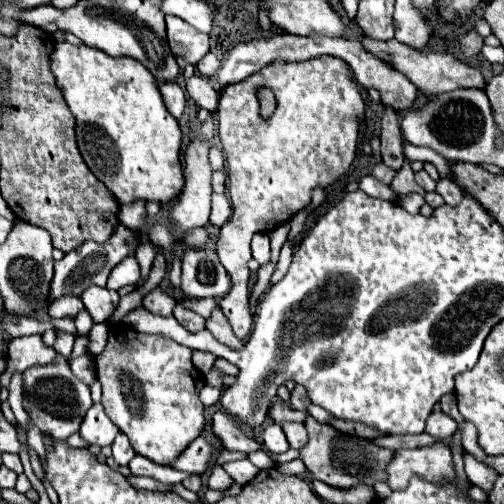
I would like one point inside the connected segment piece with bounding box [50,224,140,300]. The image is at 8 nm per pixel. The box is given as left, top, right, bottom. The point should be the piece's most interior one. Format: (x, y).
(92, 263)

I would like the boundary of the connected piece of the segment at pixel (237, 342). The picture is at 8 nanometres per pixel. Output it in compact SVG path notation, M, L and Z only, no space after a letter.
M216 308L216 310L212 312L212 318L206 320L206 328L214 334L214 338L216 338L218 342L226 344L228 348L232 348L232 350L244 348L244 342L242 342L240 338L236 338L236 334L232 332L232 326L228 324L228 320L226 320L226 316L220 312L220 308Z

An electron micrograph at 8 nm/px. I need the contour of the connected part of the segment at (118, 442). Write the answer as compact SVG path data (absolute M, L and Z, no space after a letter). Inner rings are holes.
M118 434L114 444L112 444L112 458L120 464L120 466L128 466L128 462L136 456L136 452L132 450L128 438L124 434Z

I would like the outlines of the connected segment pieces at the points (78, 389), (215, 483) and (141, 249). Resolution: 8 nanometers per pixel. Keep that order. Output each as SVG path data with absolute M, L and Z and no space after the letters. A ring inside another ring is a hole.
M58 356L48 366L30 368L24 376L24 410L32 418L32 422L40 428L40 432L48 434L54 440L66 440L74 432L78 432L84 414L92 406L90 388L78 380L68 366L68 360L64 356Z
M214 466L212 472L210 472L210 478L208 478L208 486L212 490L222 490L224 492L224 490L230 488L230 484L232 484L232 478L224 472L224 468Z
M142 242L138 248L136 248L136 260L138 260L138 264L140 264L140 268L142 268L142 278L140 278L140 282L136 284L136 286L140 286L144 280L146 280L146 276L148 276L148 272L150 272L150 266L152 266L152 260L154 260L154 256L156 256L156 250L154 250L154 246L150 244L150 242Z

